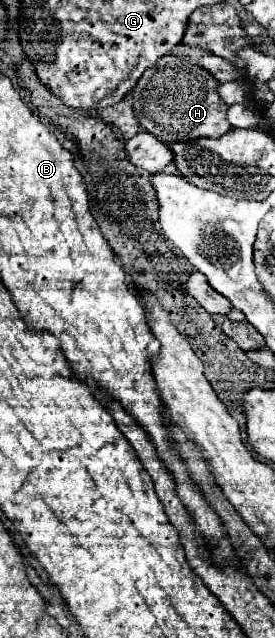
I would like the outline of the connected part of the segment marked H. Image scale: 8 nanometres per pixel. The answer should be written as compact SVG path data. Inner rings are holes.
M163 56L149 68L133 90L133 110L139 124L163 142L185 142L195 138L219 138L231 130L225 114L227 104L217 94L217 80L197 64L177 56Z

